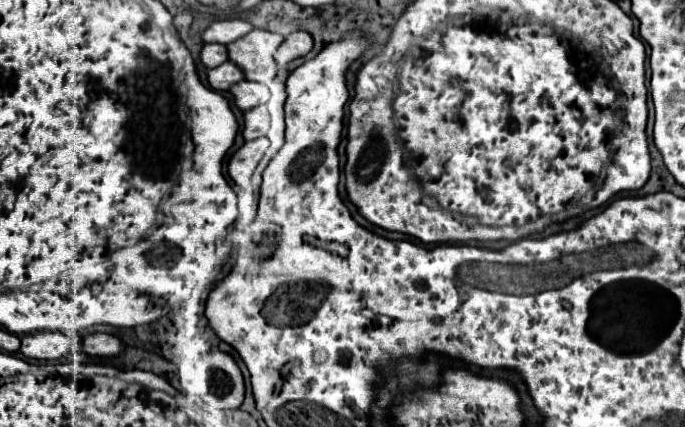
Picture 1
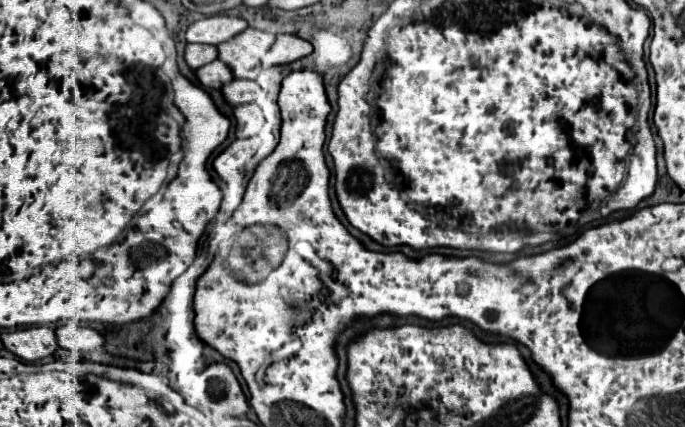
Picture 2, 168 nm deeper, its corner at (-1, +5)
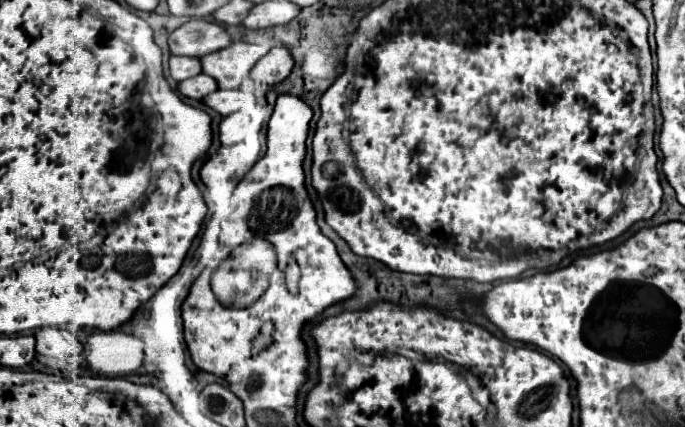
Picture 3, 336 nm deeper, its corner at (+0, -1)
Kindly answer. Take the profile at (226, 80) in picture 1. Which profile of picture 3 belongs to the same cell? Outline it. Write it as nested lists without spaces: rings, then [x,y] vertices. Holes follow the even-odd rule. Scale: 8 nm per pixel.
[[[205,73],[189,77],[177,85],[177,91],[189,99],[203,99],[205,95],[217,91],[217,81],[213,77],[207,77]]]

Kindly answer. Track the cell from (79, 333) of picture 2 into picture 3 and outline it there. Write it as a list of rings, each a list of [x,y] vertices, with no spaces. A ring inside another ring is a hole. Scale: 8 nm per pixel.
[[[43,327],[35,333],[37,341],[37,353],[55,357],[55,359],[67,359],[73,355],[81,355],[81,341],[67,329],[59,327]]]

